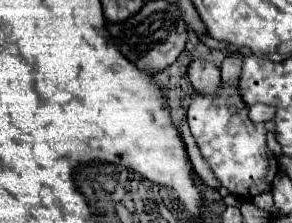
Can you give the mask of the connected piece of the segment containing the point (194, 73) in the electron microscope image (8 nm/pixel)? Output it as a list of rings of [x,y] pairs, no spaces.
[[[195,59],[189,63],[189,79],[193,83],[193,89],[199,93],[215,93],[221,83],[221,71],[211,61]]]

